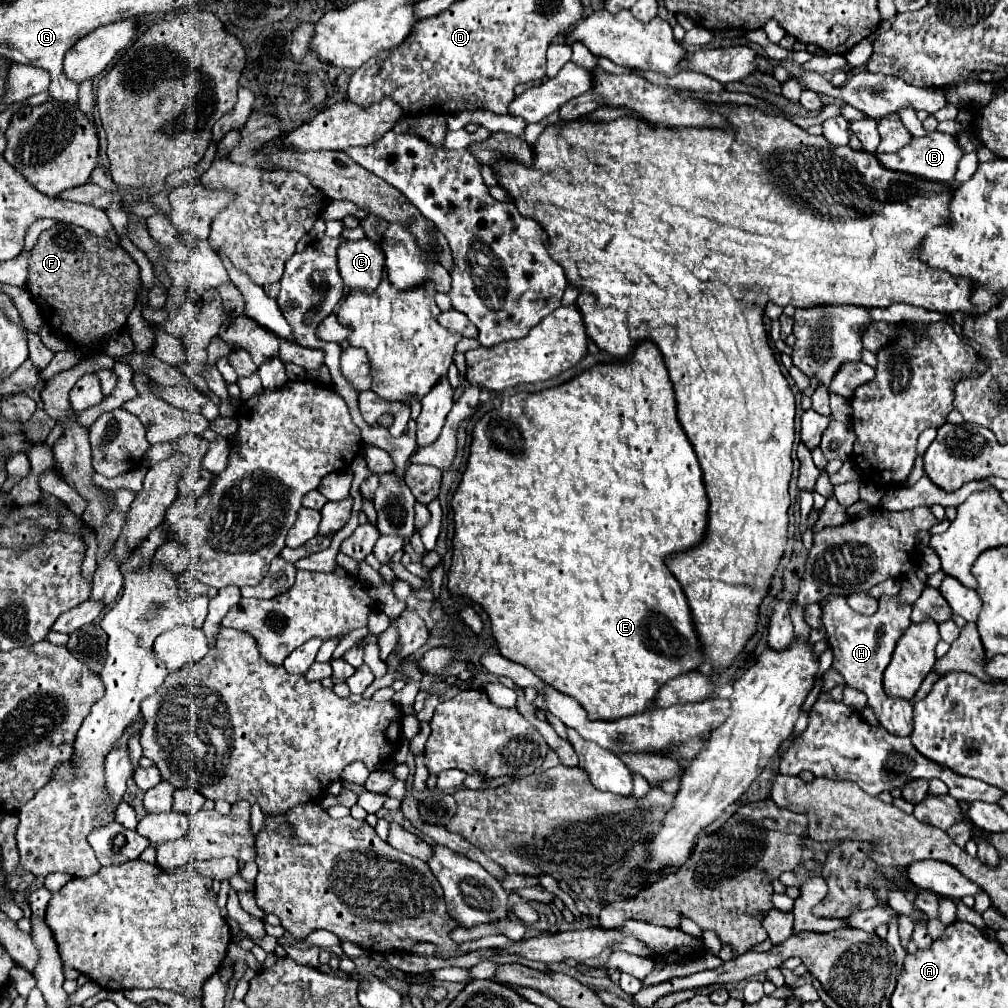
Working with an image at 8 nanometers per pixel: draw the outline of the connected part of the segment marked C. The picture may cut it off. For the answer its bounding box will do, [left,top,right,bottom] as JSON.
[338,241,384,291]

